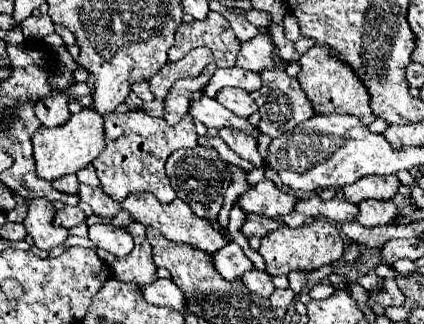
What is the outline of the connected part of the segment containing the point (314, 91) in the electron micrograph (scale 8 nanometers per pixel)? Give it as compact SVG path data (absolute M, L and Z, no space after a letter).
M313 46L301 56L299 64L301 64L301 72L297 74L297 82L301 90L305 90L309 102L313 104L315 114L333 114L333 112L349 114L359 118L365 126L369 126L375 120L369 108L369 94L363 88L363 82L357 78L357 74L349 66L339 62L331 54L331 50L327 50L325 46Z

